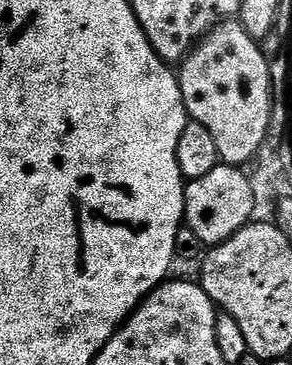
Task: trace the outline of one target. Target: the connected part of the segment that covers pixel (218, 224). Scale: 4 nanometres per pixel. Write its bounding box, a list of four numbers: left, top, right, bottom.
[184,164,259,246]

